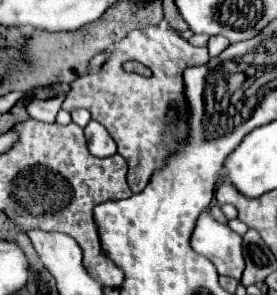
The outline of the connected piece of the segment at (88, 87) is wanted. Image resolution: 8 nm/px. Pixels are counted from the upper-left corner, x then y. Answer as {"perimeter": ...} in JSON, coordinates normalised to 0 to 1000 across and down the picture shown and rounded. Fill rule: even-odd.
{"perimeter":[[[603,81],[574,88],[538,88],[523,102],[473,102],[437,142],[408,156],[408,176],[379,203],[379,217],[343,244],[343,251],[307,251],[278,264],[256,285],[256,305],[235,325],[227,366],[242,380],[264,380],[278,366],[307,366],[329,380],[329,400],[386,434],[401,468],[422,488],[422,515],[458,542],[466,583],[458,583],[458,624],[480,651],[509,651],[531,624],[531,603],[596,556],[596,536],[632,508],[646,481],[675,468],[675,353],[661,325],[661,271],[653,251],[675,224],[718,224],[747,217],[755,183],[740,163],[704,163],[690,156],[668,129],[653,129],[632,102],[617,102]],[[458,203],[495,203],[552,237],[545,264],[516,264],[480,244],[444,237],[444,210]]]}

